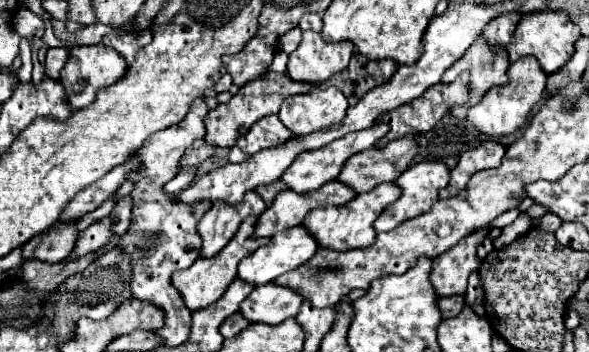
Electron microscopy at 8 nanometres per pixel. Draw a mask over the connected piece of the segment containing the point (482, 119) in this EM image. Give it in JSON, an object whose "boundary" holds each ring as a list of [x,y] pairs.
{"boundary":[[[518,59],[518,63],[512,63],[510,69],[506,71],[508,83],[502,87],[496,87],[486,93],[486,97],[470,107],[468,111],[468,121],[484,135],[488,137],[502,137],[502,135],[512,135],[520,127],[526,125],[528,115],[532,107],[542,99],[544,95],[544,85],[546,85],[546,75],[540,71],[536,59]]]}

